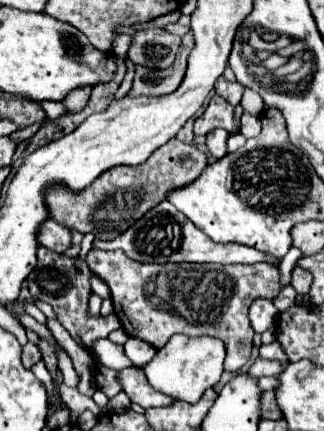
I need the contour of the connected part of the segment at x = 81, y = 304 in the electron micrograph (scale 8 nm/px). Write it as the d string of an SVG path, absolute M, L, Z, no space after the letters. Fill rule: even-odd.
M43 246L37 252L37 266L35 266L35 270L27 276L31 296L51 304L57 320L65 326L65 330L71 334L71 338L85 350L91 350L95 340L107 338L109 332L121 328L119 318L115 318L115 314L111 314L109 318L103 318L103 316L91 316L87 312L87 308L89 308L89 294L91 294L89 278L91 278L91 270L85 264L85 260L69 258L65 254L57 254L53 250L43 248Z

